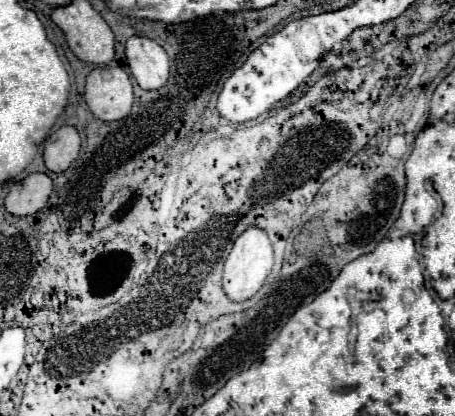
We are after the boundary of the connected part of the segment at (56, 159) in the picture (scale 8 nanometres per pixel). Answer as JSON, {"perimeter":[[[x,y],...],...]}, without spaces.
{"perimeter":[[[61,126],[55,130],[47,142],[43,160],[51,172],[65,172],[81,150],[81,138],[73,126]]]}

